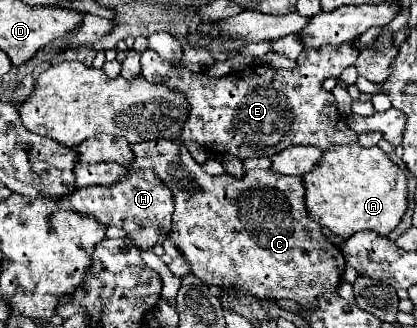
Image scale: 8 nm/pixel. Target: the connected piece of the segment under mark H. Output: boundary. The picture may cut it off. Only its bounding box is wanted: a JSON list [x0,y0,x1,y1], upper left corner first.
[58,170,174,250]

